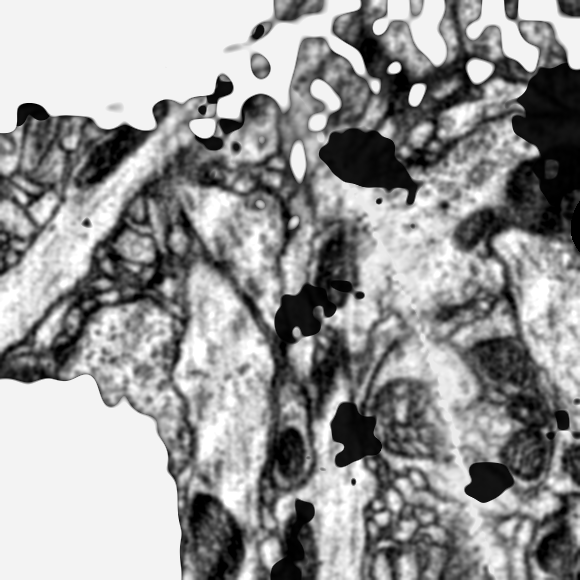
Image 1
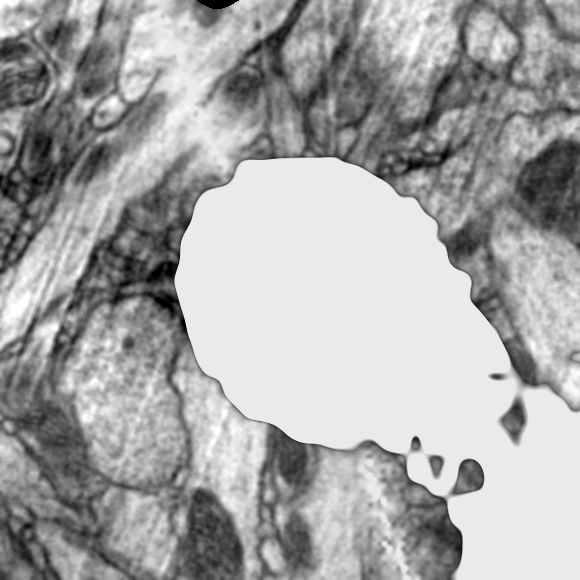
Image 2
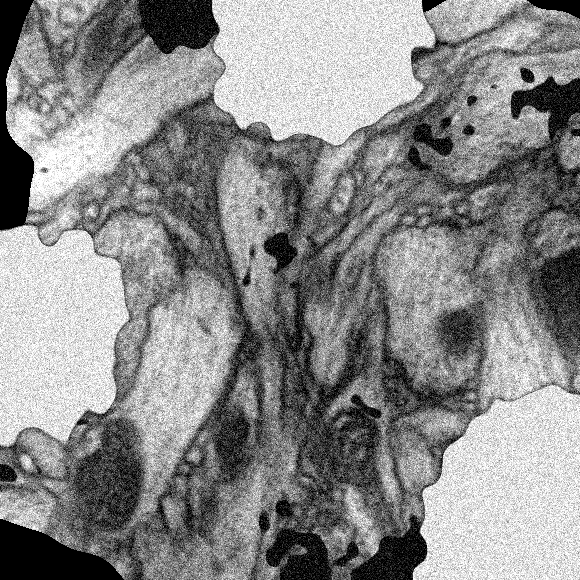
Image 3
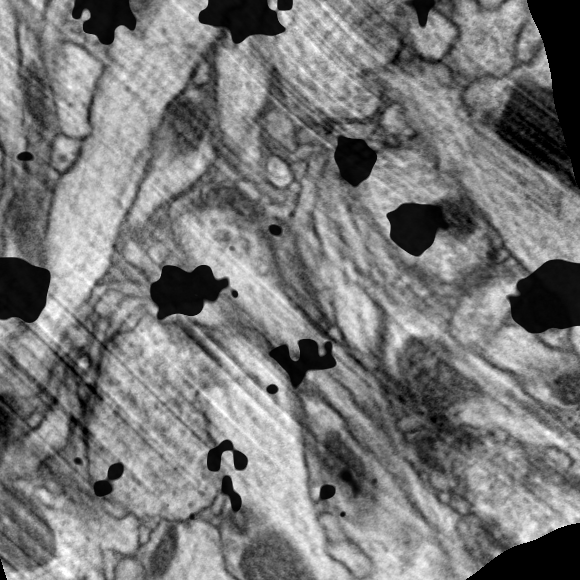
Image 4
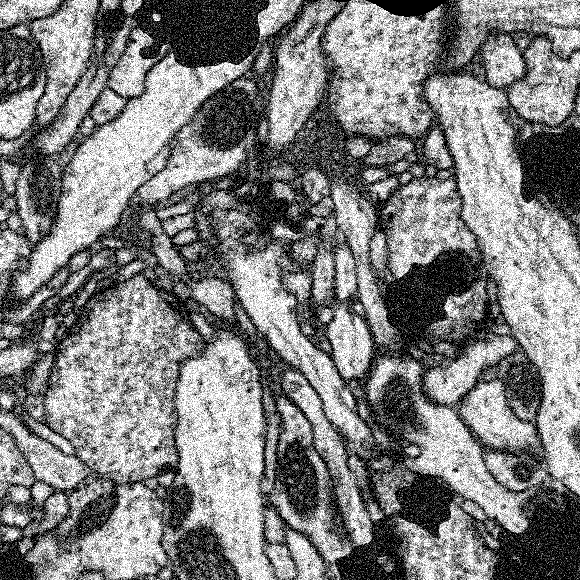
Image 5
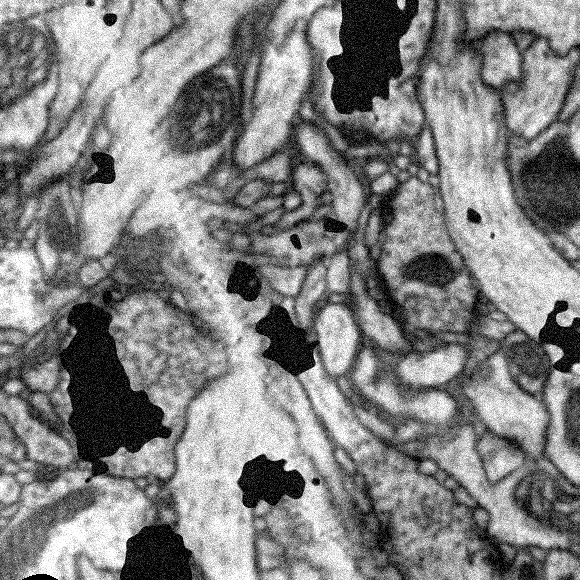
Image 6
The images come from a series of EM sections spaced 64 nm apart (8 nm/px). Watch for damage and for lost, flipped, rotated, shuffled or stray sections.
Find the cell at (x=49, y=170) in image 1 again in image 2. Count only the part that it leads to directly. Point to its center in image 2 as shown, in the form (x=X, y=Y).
(x=56, y=150)

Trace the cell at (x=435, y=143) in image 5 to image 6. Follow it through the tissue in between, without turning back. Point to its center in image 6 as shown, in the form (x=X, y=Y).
(x=426, y=153)

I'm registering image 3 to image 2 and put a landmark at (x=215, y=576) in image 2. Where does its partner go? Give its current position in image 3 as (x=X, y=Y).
(x=103, y=496)

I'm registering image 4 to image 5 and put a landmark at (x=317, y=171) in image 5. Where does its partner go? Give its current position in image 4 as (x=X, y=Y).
(x=277, y=163)

